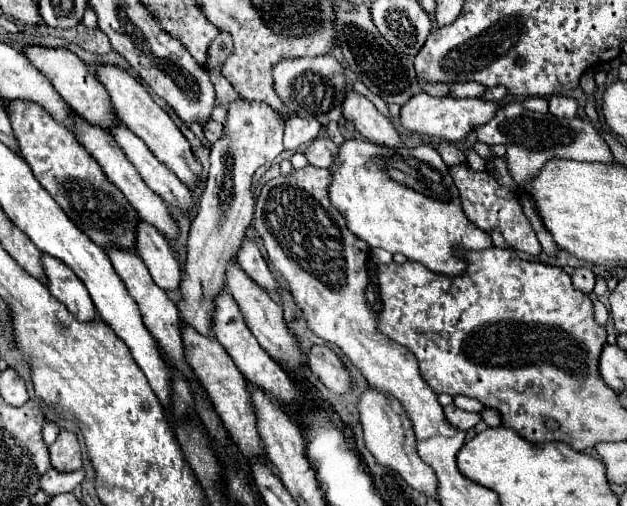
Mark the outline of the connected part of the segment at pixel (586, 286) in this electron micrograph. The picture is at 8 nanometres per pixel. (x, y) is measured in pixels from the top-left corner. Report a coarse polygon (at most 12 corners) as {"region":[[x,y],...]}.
{"region":[[576,268],[572,280],[582,292],[592,292],[596,284],[594,272]]}

